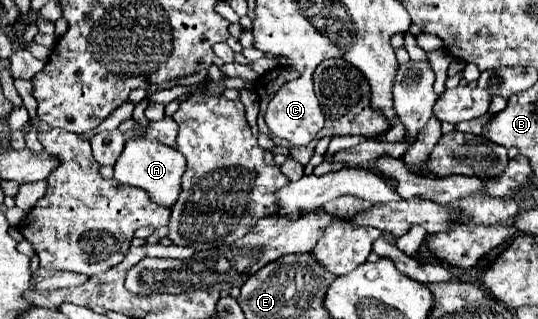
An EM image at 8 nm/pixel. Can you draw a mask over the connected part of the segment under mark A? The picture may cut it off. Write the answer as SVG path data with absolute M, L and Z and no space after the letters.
M136 138L126 142L120 158L116 160L114 178L122 184L144 188L152 196L152 200L156 200L156 204L172 206L180 194L180 178L184 168L186 168L186 158L176 148L170 148L156 140Z

